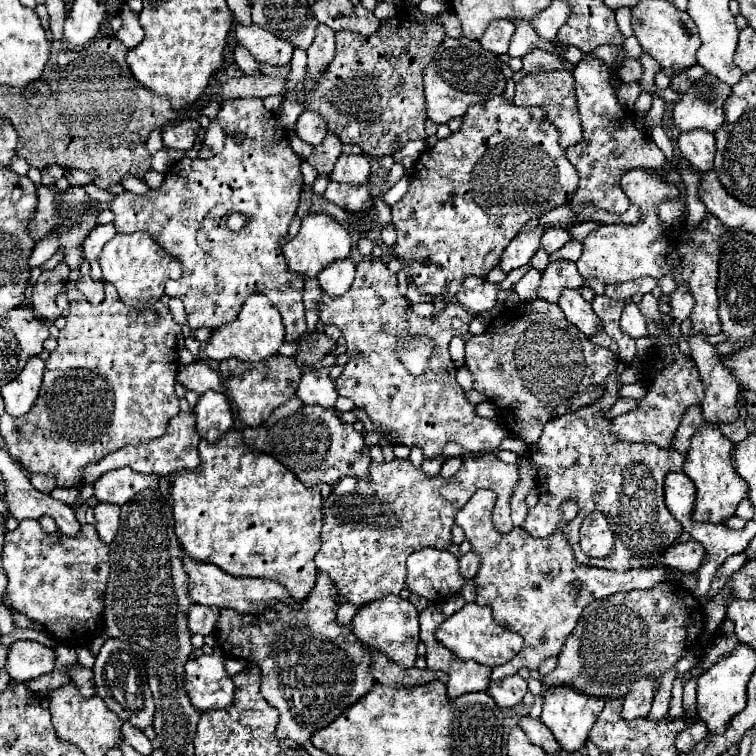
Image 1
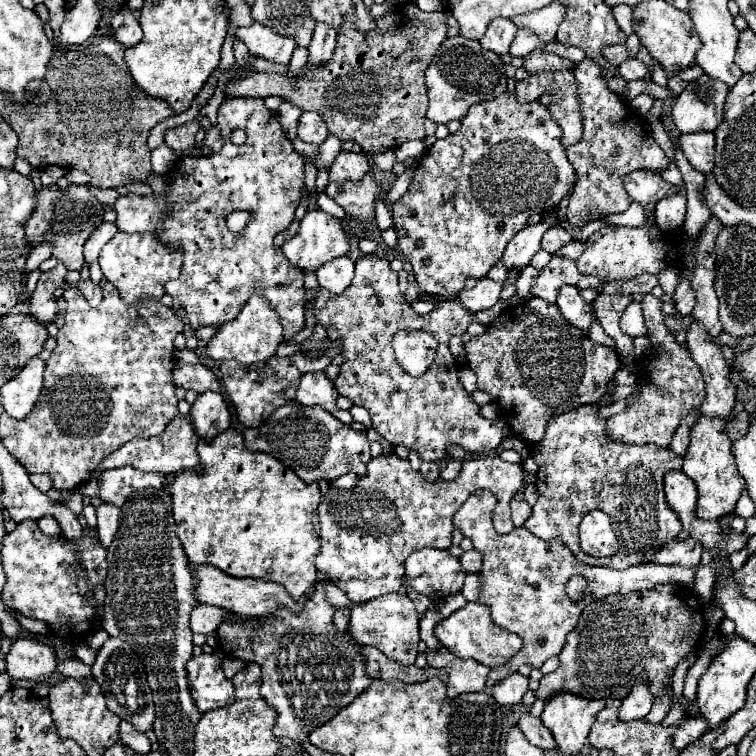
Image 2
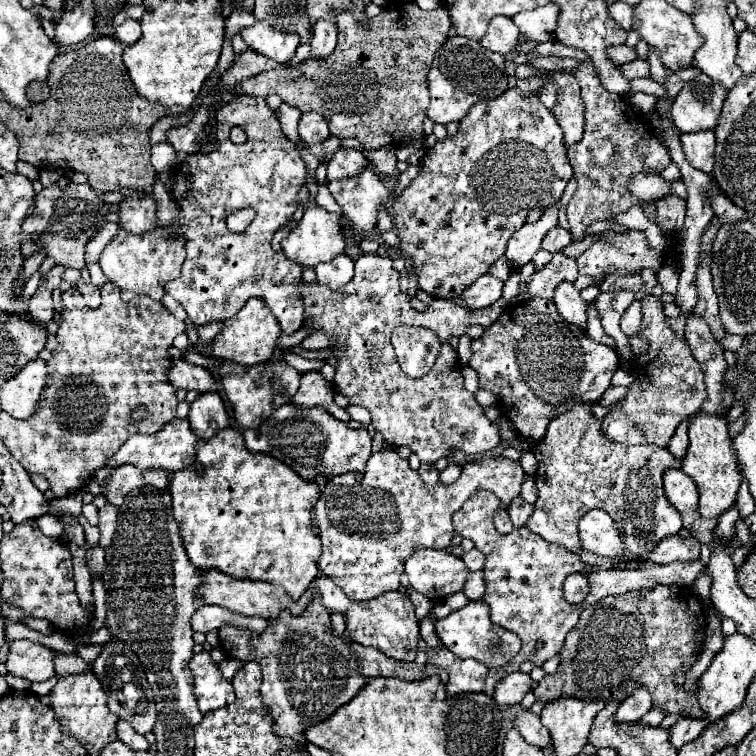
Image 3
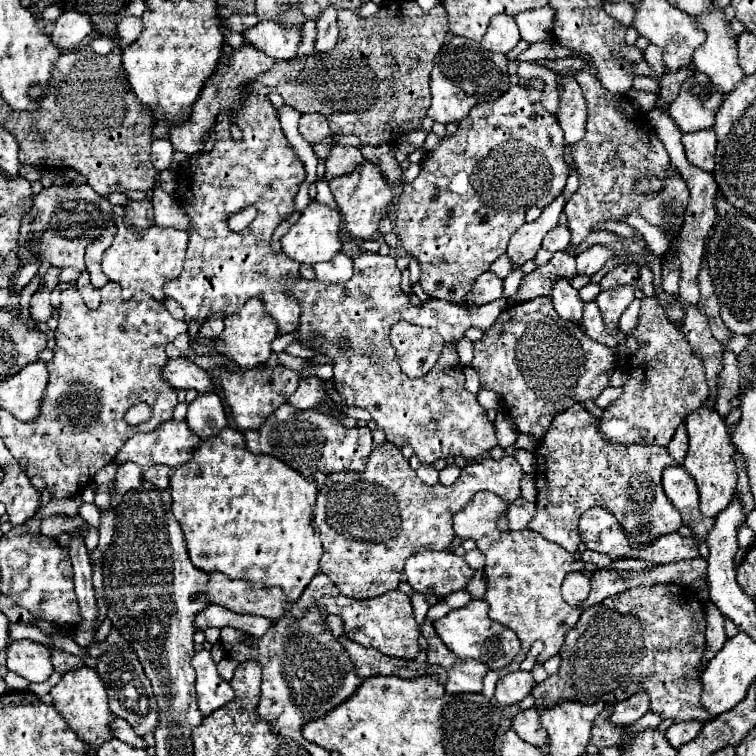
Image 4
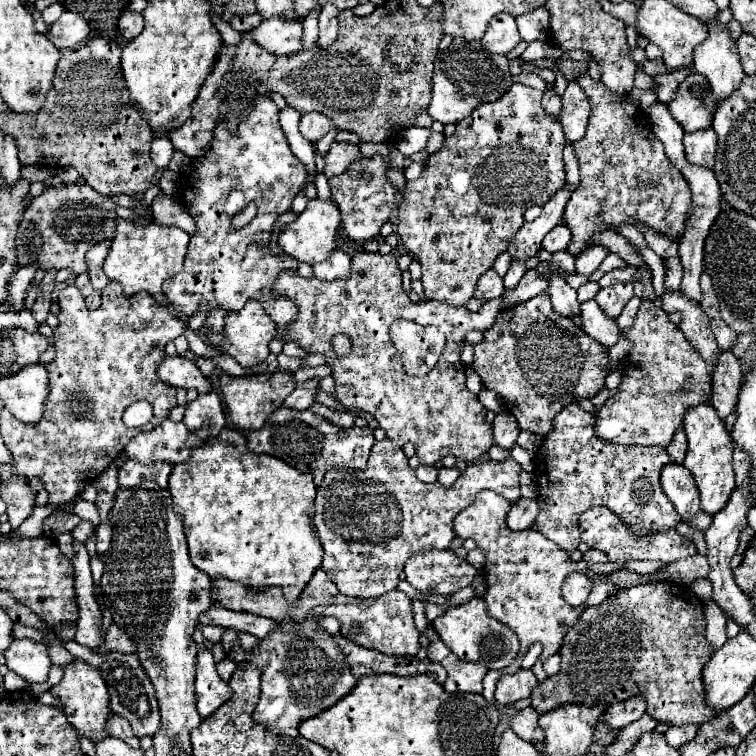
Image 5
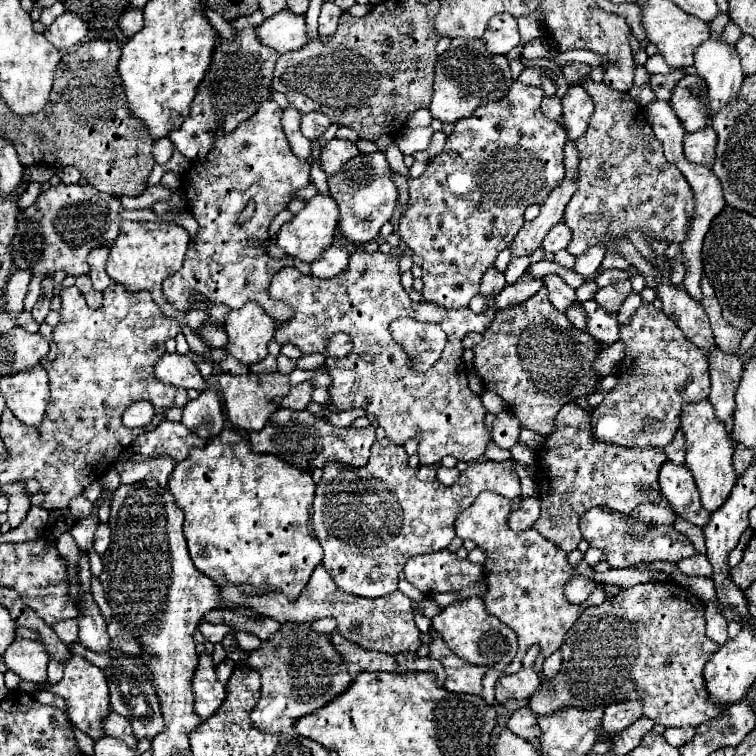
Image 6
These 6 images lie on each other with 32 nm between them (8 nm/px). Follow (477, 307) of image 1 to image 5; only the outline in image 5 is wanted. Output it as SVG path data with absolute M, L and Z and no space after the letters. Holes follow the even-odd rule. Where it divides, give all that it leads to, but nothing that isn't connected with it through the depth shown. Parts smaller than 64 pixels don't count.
M490 268L484 276L480 276L474 296L480 296L480 300L494 300L500 296L500 292L504 292L504 278L494 268Z

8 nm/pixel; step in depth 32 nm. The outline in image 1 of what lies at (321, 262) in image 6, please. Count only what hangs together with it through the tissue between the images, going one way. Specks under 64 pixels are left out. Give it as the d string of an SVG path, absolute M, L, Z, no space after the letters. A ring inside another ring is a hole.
M350 258L336 260L318 274L320 288L330 296L342 296L350 288L352 280L354 280L354 262Z

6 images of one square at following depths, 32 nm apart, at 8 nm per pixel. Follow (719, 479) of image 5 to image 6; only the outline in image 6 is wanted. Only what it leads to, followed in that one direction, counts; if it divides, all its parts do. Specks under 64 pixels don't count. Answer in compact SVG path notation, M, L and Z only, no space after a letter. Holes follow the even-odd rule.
M700 400L686 404L682 408L682 426L680 426L686 436L686 468L692 472L698 492L702 496L702 504L710 512L718 510L726 502L736 482L736 472L732 466L732 454L734 454L732 440L728 438L724 424L720 424L714 418L716 416L712 412L712 404L708 400Z

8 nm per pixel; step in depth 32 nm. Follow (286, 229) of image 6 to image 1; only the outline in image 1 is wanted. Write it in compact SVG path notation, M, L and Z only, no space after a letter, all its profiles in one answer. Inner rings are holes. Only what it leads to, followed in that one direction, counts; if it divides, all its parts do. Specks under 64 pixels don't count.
M312 212L302 220L302 226L300 226L300 232L296 234L296 238L292 238L288 244L282 246L282 252L284 252L284 256L288 260L288 268L292 272L314 278L320 272L320 268L328 266L330 262L348 258L350 244L352 244L352 240L350 240L346 228L336 218L332 218L328 214Z

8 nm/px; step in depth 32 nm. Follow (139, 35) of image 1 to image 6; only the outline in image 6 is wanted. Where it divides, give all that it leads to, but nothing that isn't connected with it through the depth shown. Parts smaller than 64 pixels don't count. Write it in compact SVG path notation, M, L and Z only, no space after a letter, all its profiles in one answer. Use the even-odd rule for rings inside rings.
M130 8L120 16L120 28L122 32L130 38L142 28L142 10L140 8Z

